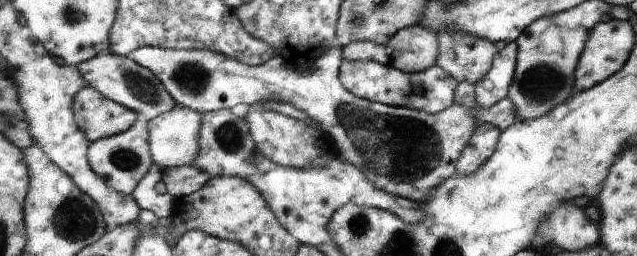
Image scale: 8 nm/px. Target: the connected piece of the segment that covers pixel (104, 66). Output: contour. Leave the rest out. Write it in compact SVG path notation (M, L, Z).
M104 52L100 56L80 64L79 68L88 85L100 90L106 98L115 100L126 105L126 108L138 112L141 118L151 121L158 118L158 116L162 116L162 114L172 112L178 106L176 98L173 98L172 94L168 92L168 88L160 78L157 78L154 71L132 60L131 56Z

